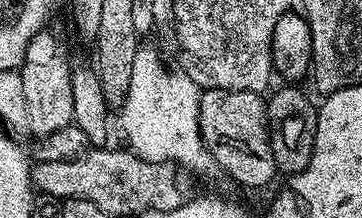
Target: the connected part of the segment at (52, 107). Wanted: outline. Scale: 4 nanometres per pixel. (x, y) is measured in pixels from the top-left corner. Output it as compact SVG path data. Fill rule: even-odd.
M47 28L37 34L28 44L26 58L22 61L20 73L24 86L24 122L30 125L30 130L34 134L39 134L39 139L45 140L50 135L55 134L60 128L71 125L74 120L74 97L72 96L72 65L70 58L66 55L66 46Z

